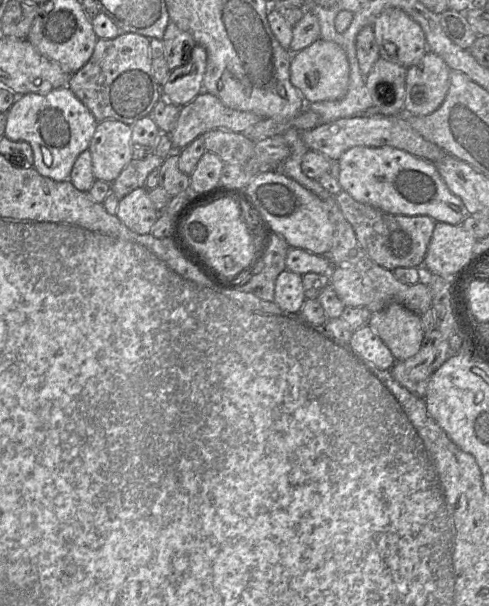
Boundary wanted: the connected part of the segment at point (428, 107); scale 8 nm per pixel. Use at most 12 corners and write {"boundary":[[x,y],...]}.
{"boundary":[[428,51],[407,69],[404,112],[435,112],[448,94],[446,62]]}

